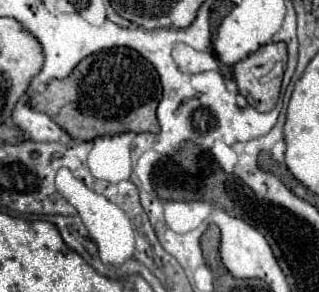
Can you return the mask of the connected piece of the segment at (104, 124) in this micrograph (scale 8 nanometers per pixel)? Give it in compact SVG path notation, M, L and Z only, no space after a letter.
M111 48L97 52L77 64L77 68L65 78L51 82L43 94L35 94L35 104L31 100L31 108L37 112L45 112L53 122L57 122L71 138L79 142L89 142L99 136L115 136L123 132L159 132L157 124L157 104L161 100L161 84L157 80L155 68L137 52L129 48Z

